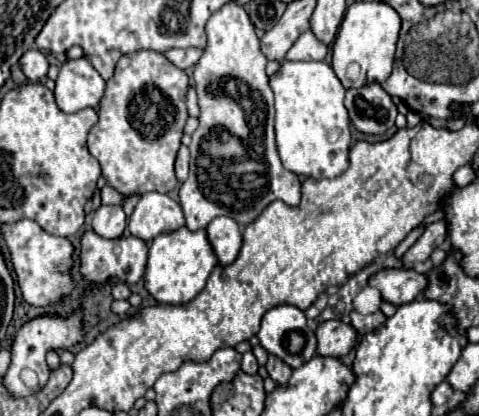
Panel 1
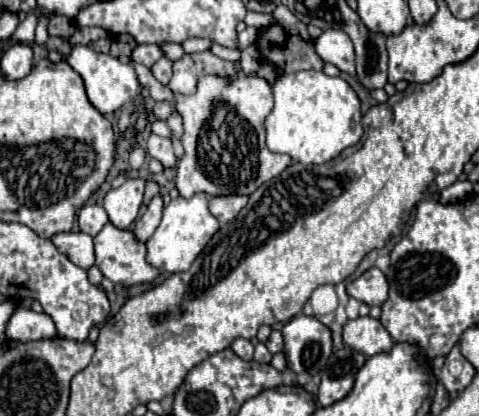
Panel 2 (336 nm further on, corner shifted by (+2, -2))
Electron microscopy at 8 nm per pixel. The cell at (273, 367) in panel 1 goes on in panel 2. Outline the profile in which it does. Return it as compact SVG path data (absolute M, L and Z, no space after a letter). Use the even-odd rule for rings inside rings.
M272 330L270 338L266 340L266 346L268 346L268 350L270 350L272 354L282 352L282 350L284 350L284 338L282 338L282 332L280 332L280 330Z

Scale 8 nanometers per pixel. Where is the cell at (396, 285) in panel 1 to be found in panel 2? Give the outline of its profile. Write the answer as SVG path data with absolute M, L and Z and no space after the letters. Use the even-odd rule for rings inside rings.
M376 266L368 268L362 276L346 284L346 292L368 306L382 306L382 302L386 300L386 290L386 276Z

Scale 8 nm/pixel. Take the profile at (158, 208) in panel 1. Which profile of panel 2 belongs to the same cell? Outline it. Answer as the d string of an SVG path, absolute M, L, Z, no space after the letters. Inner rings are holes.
M128 178L120 188L112 188L104 196L104 210L116 228L130 228L136 220L144 196L144 180Z

